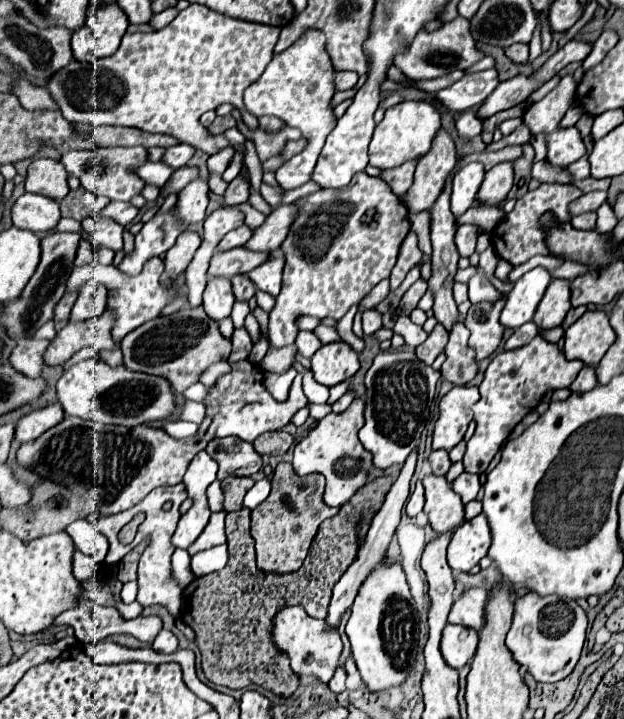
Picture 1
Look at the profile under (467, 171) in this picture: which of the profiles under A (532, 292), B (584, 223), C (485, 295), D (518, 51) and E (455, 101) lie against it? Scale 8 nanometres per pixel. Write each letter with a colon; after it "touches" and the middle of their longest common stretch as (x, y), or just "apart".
A: apart
B: apart
C: apart
D: apart
E: apart

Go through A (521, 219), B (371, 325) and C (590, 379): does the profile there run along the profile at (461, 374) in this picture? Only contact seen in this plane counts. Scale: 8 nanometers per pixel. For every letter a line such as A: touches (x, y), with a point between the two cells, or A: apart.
A: apart
B: apart
C: apart

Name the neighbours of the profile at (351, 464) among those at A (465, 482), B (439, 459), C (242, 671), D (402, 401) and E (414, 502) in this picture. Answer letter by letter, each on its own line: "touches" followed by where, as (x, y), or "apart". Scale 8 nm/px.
A: apart
B: apart
C: touches (352, 495)
D: touches (358, 434)
E: apart

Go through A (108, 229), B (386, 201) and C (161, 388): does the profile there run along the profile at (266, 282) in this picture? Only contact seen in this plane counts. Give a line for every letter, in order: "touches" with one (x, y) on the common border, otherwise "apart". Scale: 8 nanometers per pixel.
A: apart
B: touches (282, 272)
C: apart

